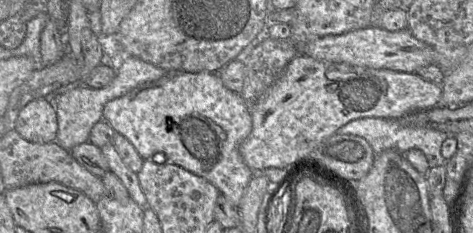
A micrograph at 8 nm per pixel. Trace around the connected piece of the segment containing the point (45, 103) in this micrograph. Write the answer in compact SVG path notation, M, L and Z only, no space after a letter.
M38 98L24 106L16 120L19 135L33 143L56 141L58 121L55 105L50 98Z

